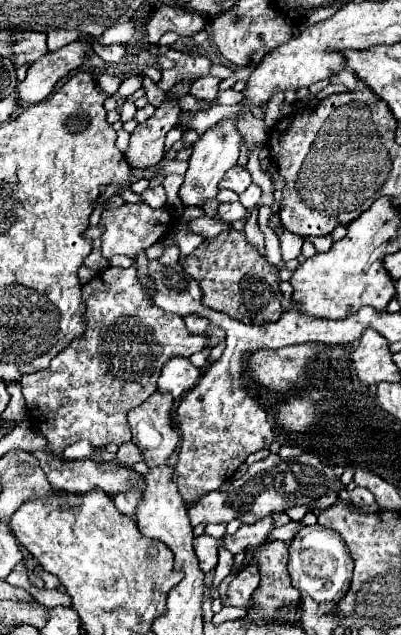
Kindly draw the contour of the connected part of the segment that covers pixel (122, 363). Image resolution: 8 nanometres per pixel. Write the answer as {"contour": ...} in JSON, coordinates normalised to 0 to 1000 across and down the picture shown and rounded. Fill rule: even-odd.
{"contour":[[[337,419],[262,422],[207,450],[212,523],[152,551],[127,576],[82,589],[57,589],[57,627],[72,643],[77,668],[117,690],[117,709],[152,715],[192,693],[222,693],[227,702],[272,696],[307,699],[327,693],[317,649],[357,636],[387,614],[411,567],[476,561],[506,545],[536,545],[561,532],[556,520],[521,513],[516,529],[471,526],[441,494],[421,494],[377,476],[387,444],[347,441]]]}

